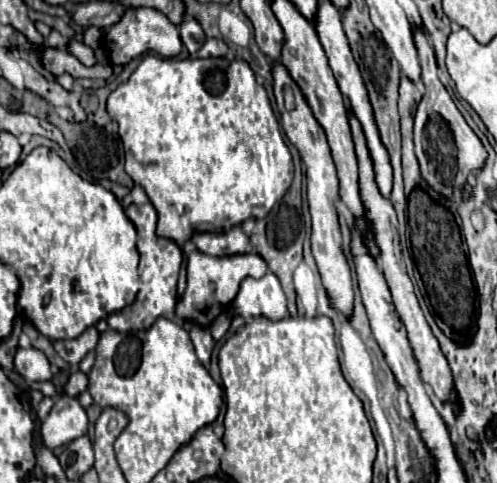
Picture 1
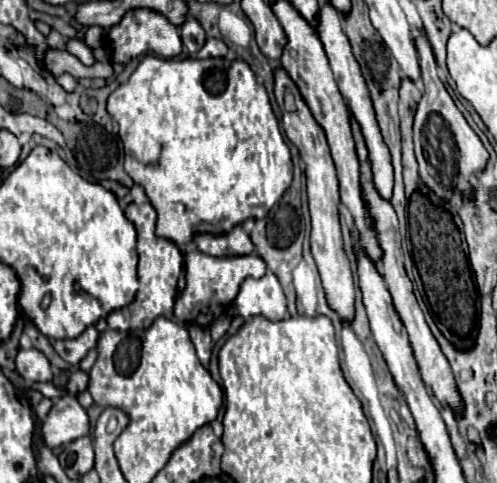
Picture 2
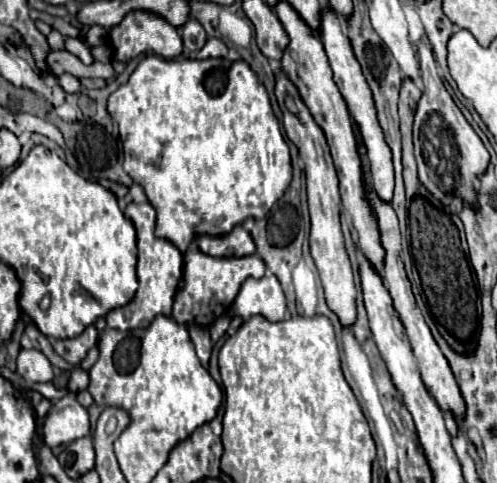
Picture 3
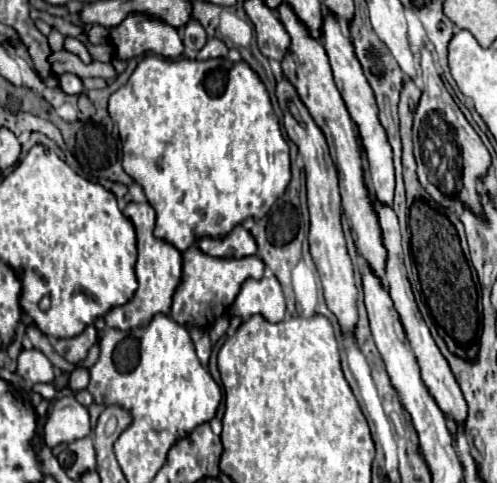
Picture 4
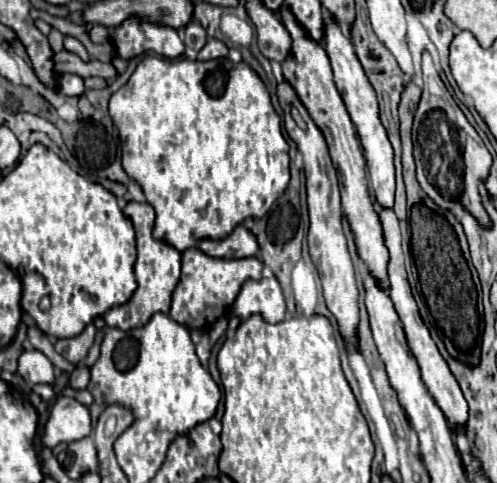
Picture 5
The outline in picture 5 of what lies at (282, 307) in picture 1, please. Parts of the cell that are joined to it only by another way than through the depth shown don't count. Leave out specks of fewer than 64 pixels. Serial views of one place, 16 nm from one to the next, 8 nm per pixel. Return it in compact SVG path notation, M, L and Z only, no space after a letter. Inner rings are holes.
M274 276L248 280L240 290L232 312L242 320L252 314L260 314L270 324L282 322L286 318L286 302L278 280Z

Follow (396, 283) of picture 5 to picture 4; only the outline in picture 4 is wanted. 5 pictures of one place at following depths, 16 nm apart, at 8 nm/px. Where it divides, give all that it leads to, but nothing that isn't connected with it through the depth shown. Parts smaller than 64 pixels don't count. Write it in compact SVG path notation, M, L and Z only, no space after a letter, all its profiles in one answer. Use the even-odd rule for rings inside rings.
M376 202L376 214L380 216L380 228L384 232L384 246L388 248L388 292L390 292L390 298L394 302L394 308L400 316L400 322L406 330L406 336L408 336L408 342L412 346L412 352L418 360L418 366L420 366L420 372L422 372L422 380L428 388L428 392L434 396L436 404L440 406L440 410L452 420L456 422L458 426L466 420L468 416L468 406L466 406L466 400L462 396L462 390L456 382L456 378L452 376L450 368L448 368L448 362L444 360L444 356L440 354L436 342L432 340L430 336L430 330L428 326L424 324L422 316L420 316L420 310L416 306L416 300L412 296L412 290L410 290L410 282L406 278L406 270L404 270L404 260L402 260L402 246L400 246L400 228L398 228L398 218L394 214L392 208L388 206L382 206L380 202Z

